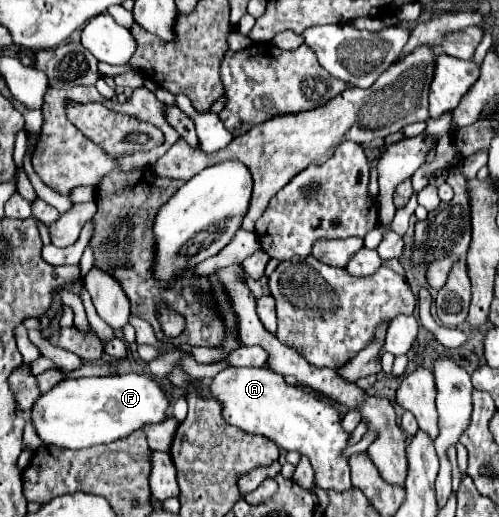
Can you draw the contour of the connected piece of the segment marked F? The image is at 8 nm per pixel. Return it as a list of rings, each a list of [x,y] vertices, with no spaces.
[[[146,373],[64,379],[52,391],[38,397],[30,417],[42,443],[64,449],[86,449],[124,439],[146,425],[162,423],[168,417],[168,399]]]

